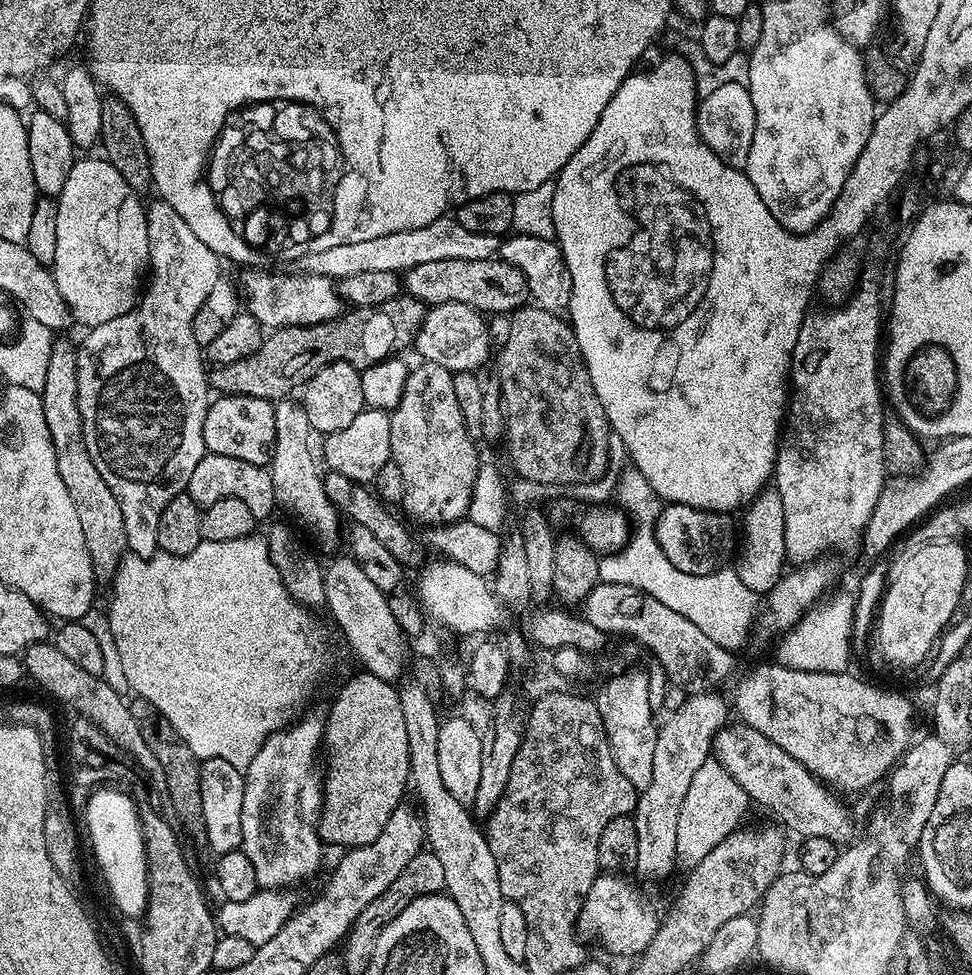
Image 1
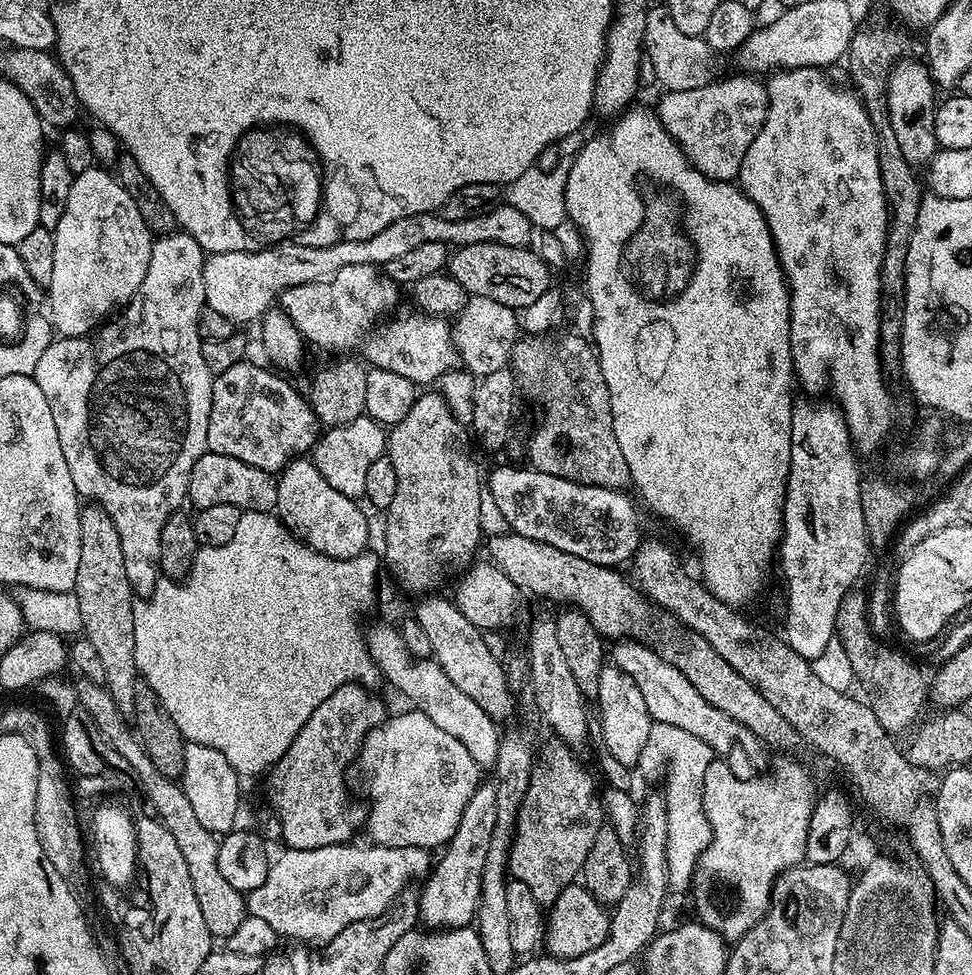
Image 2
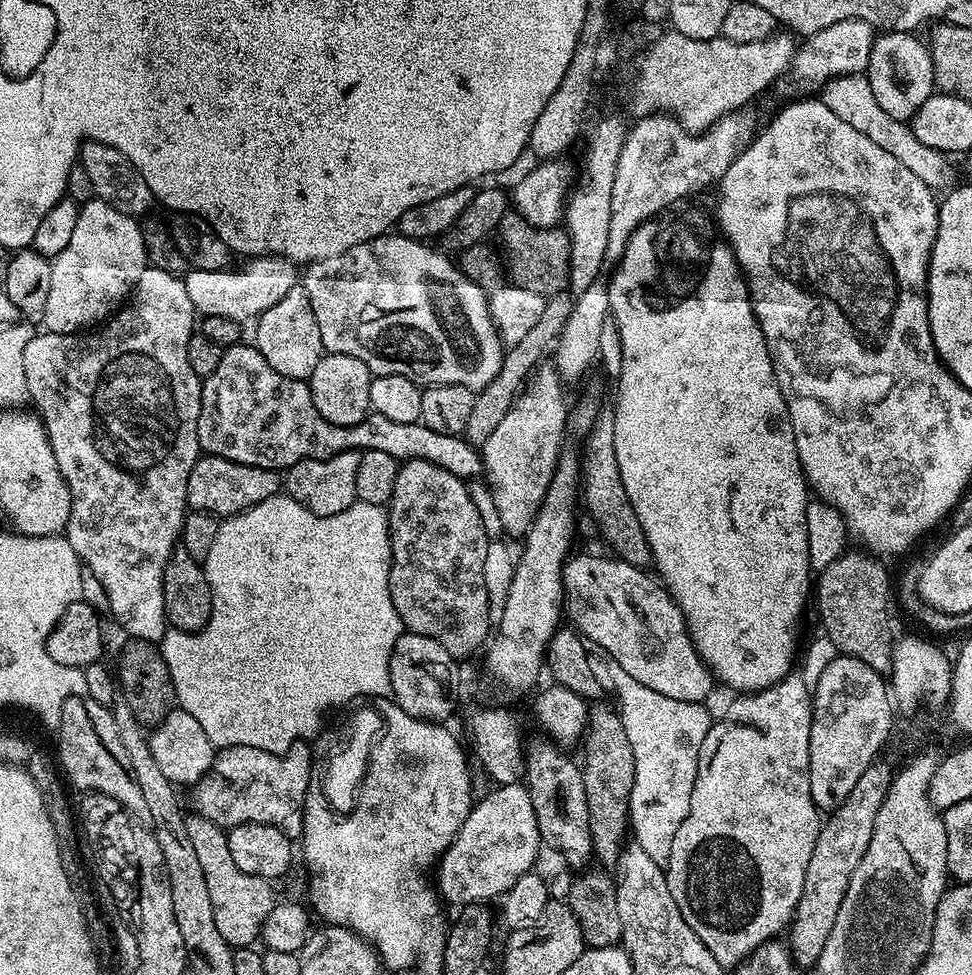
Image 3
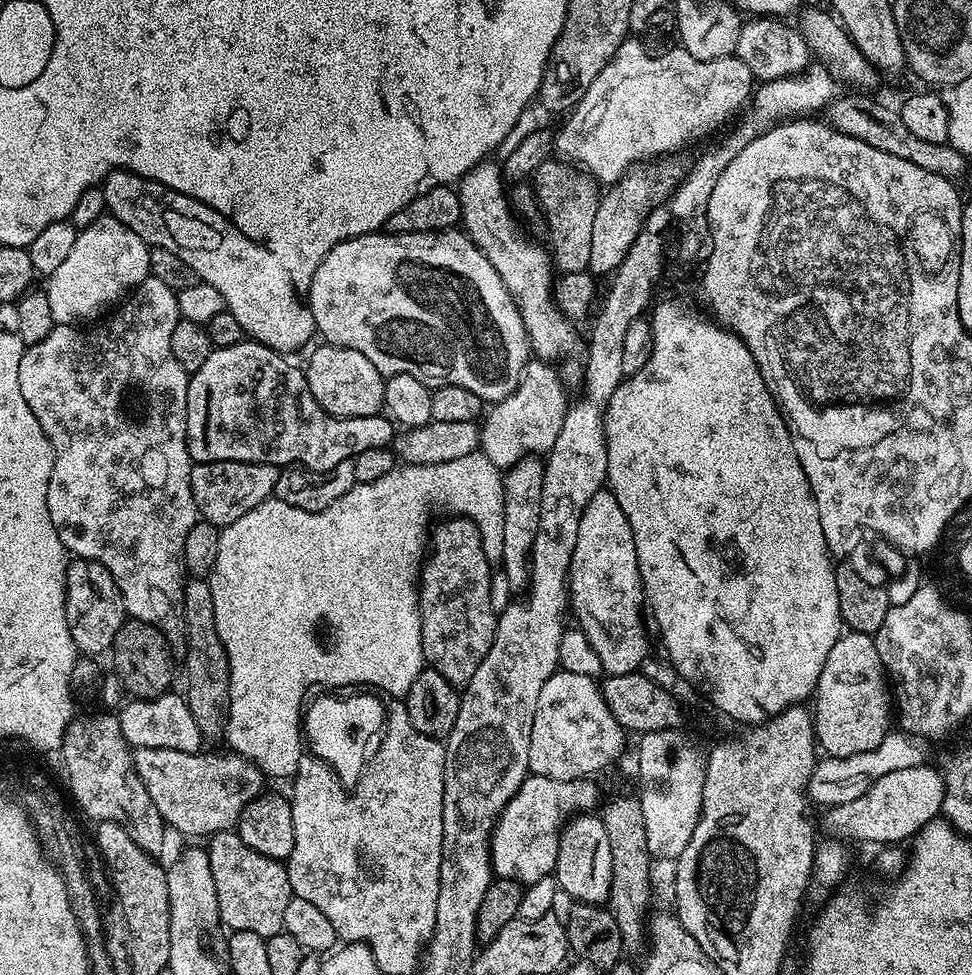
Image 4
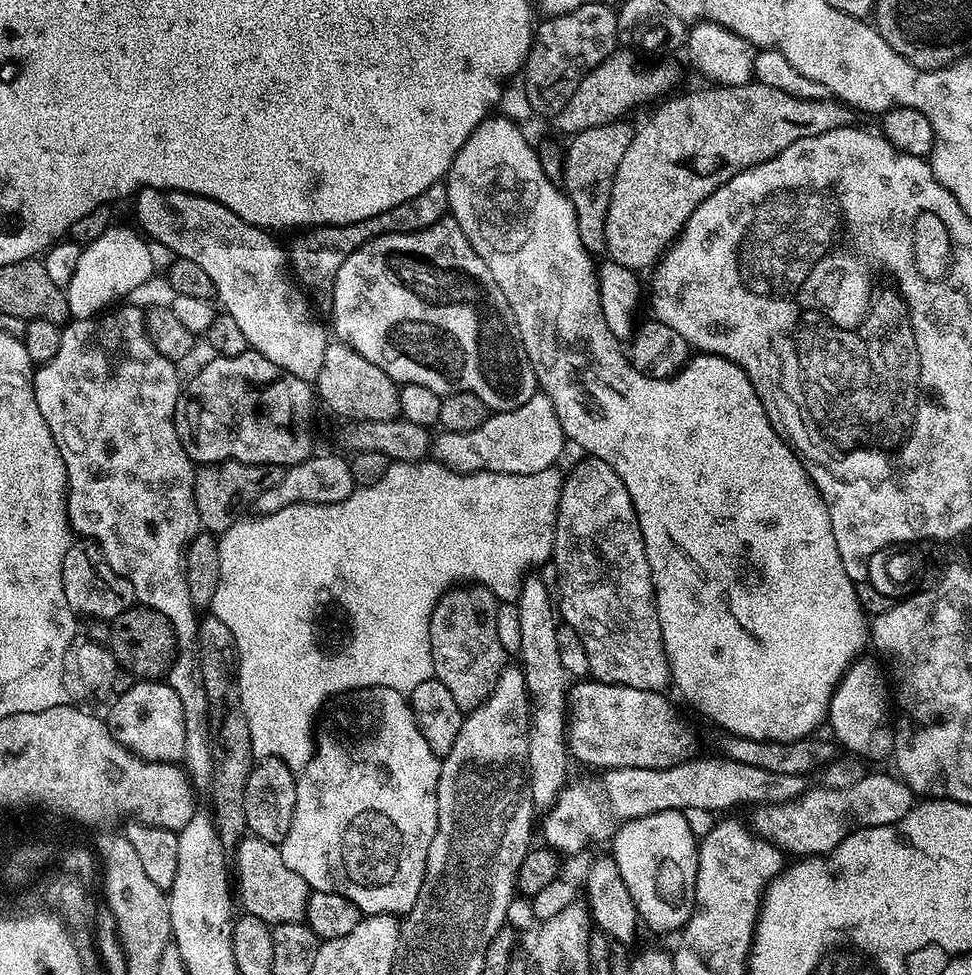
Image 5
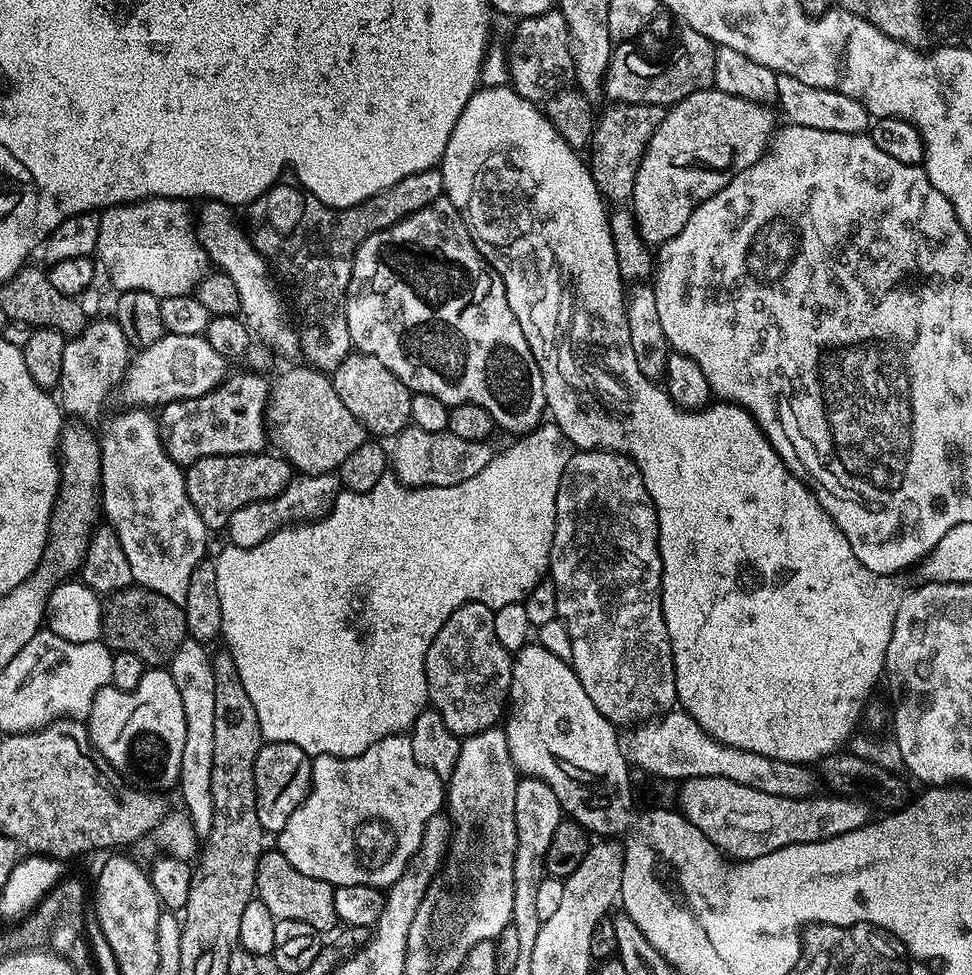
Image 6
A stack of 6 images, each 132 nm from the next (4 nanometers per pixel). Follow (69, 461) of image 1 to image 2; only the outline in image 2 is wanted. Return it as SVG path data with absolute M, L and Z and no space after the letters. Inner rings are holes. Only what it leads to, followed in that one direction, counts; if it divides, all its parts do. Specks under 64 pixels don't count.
M95 502L81 507L80 529L82 530L82 554L78 558L78 578L74 591L78 598L82 636L95 647L95 652L103 663L105 674L103 685L107 688L110 698L114 698L114 706L118 706L123 716L132 718L136 715L134 694L138 683L134 658L134 589L126 574L126 558L122 554L122 540L118 538L118 530L110 514L106 514L106 510Z

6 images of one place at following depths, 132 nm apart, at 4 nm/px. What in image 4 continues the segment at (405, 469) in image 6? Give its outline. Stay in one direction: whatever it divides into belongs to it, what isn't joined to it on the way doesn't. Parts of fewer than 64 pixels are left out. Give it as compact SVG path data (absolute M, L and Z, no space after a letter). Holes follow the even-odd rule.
M539 358L529 359L517 388L505 400L495 401L487 409L479 425L479 451L484 452L494 466L507 470L524 456L539 457L554 446L558 430L562 430L562 422L568 413L570 399L560 385L559 374L552 368L555 367L551 363Z

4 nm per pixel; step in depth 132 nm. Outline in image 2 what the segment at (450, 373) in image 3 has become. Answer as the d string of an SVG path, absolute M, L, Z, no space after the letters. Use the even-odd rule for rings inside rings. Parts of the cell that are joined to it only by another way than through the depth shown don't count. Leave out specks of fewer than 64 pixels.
M375 264L342 266L342 270L338 270L338 274L328 280L315 280L287 288L278 304L296 323L296 328L303 333L309 345L333 348L340 352L336 354L352 354L364 340L363 359L371 367L394 370L394 374L410 378L417 386L431 385L428 384L431 380L432 383L439 381L440 377L457 367L458 353L452 338L453 325L442 315L415 314L372 328L372 323L383 312L395 306L396 292L396 283Z

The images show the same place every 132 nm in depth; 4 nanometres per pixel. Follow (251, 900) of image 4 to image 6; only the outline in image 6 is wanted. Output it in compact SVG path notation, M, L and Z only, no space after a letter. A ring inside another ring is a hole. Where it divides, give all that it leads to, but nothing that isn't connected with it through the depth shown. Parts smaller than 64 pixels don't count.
M265 850L256 867L256 896L274 914L277 920L293 920L306 922L310 926L327 930L331 924L337 923L334 908L336 888L322 882L318 878L310 878L302 874L302 870L294 870L290 862L278 850Z

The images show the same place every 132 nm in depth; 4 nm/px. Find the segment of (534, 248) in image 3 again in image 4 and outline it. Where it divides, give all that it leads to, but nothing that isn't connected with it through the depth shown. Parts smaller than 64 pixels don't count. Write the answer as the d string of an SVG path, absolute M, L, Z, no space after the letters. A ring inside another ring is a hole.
M556 158L544 160L530 181L536 189L536 200L548 223L549 234L546 240L550 245L550 259L555 271L560 274L587 272L594 214L598 214L602 195L601 185L587 171L573 170Z

